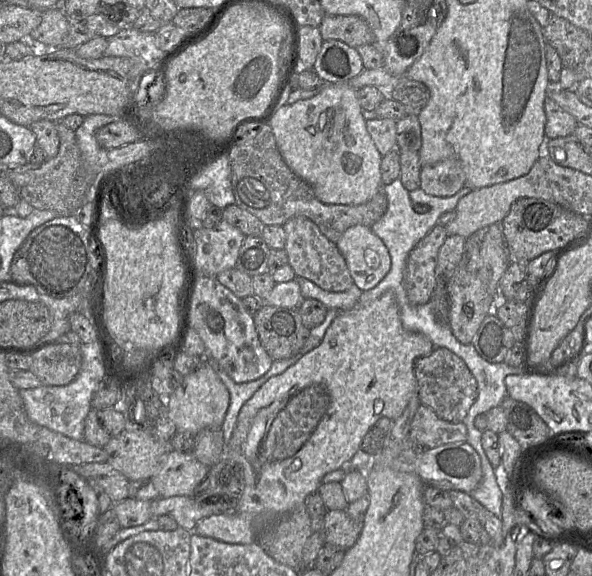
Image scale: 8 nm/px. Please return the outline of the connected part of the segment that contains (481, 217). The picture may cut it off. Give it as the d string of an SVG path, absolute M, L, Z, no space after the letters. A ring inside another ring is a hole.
M538 161L534 163L530 171L524 176L484 188L471 189L466 195L461 197L455 209L456 217L444 227L446 235L458 235L466 239L479 229L492 224L500 224L508 214L513 202L521 198L552 201L552 193L545 172Z

